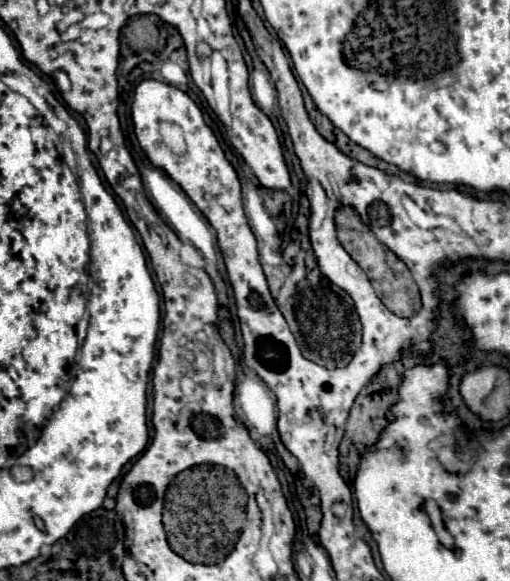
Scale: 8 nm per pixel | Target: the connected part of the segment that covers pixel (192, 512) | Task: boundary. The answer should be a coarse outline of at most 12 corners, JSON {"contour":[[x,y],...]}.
{"contour":[[204,464],[166,490],[170,548],[218,564],[246,524],[234,472]]}

